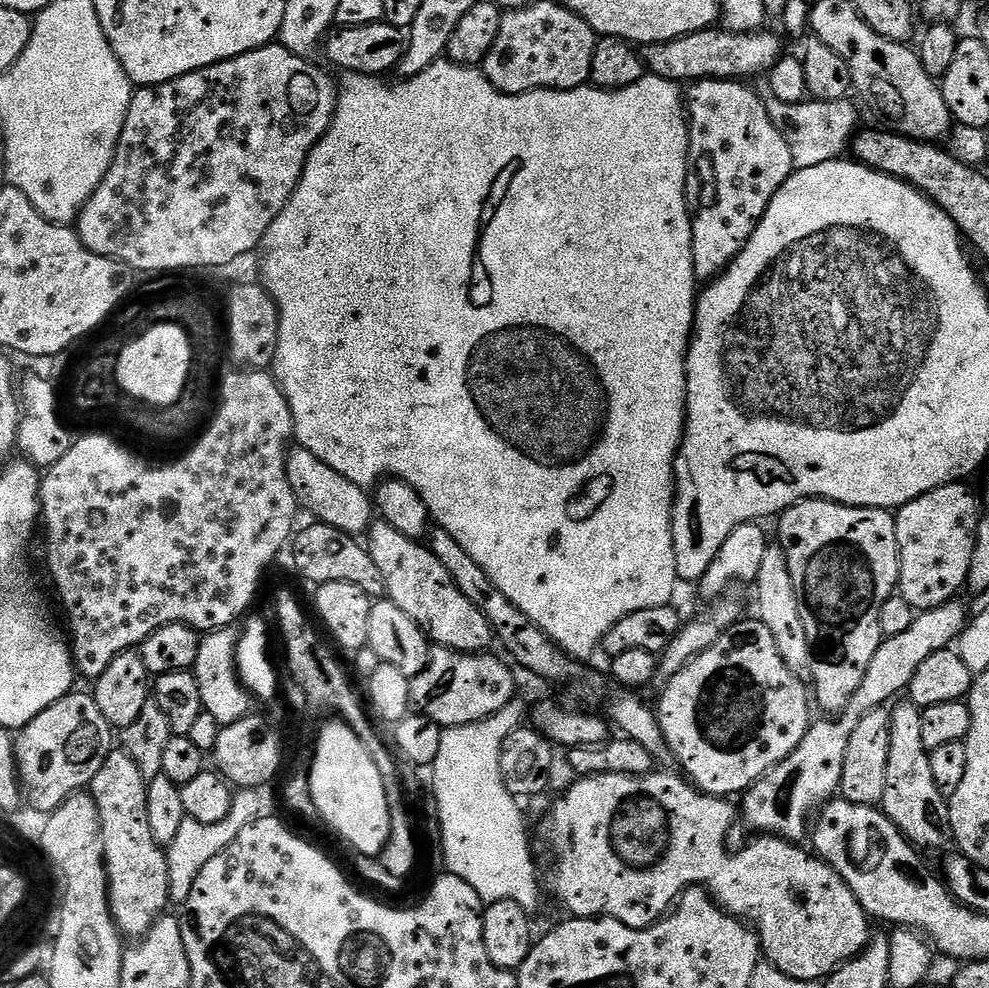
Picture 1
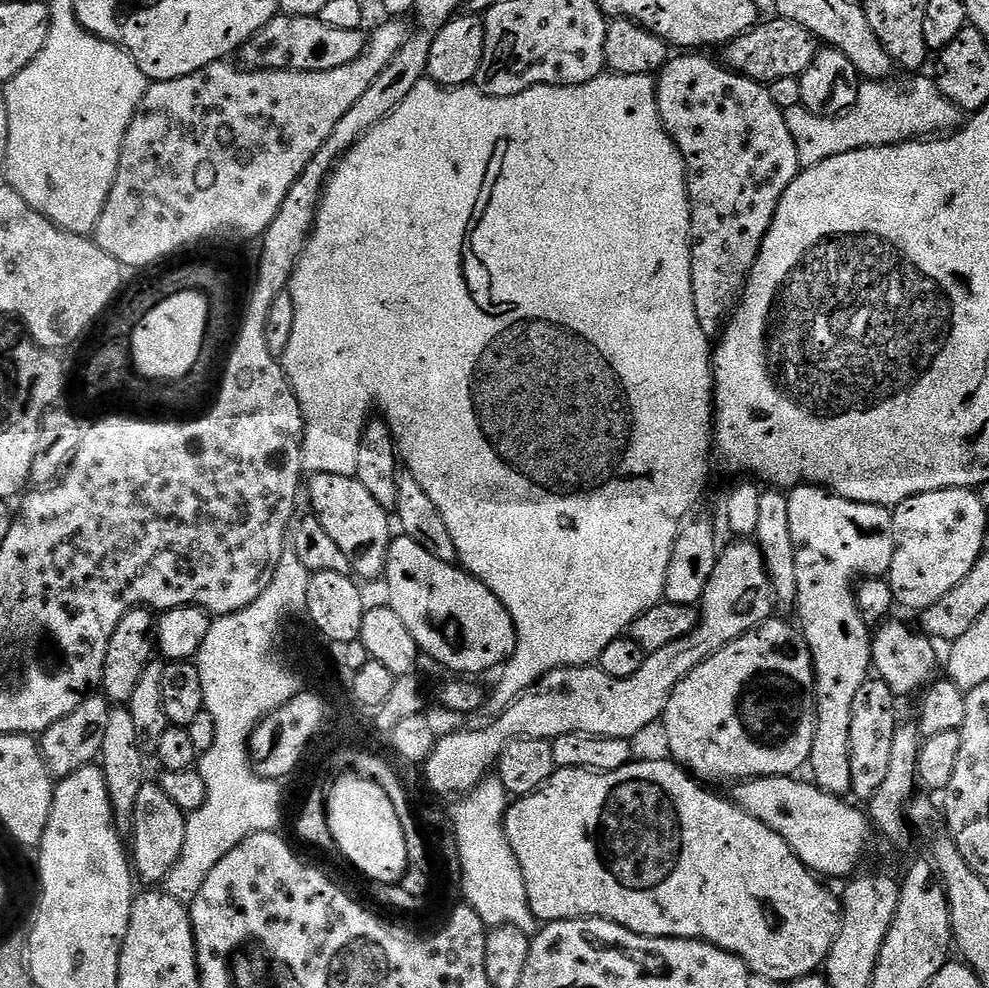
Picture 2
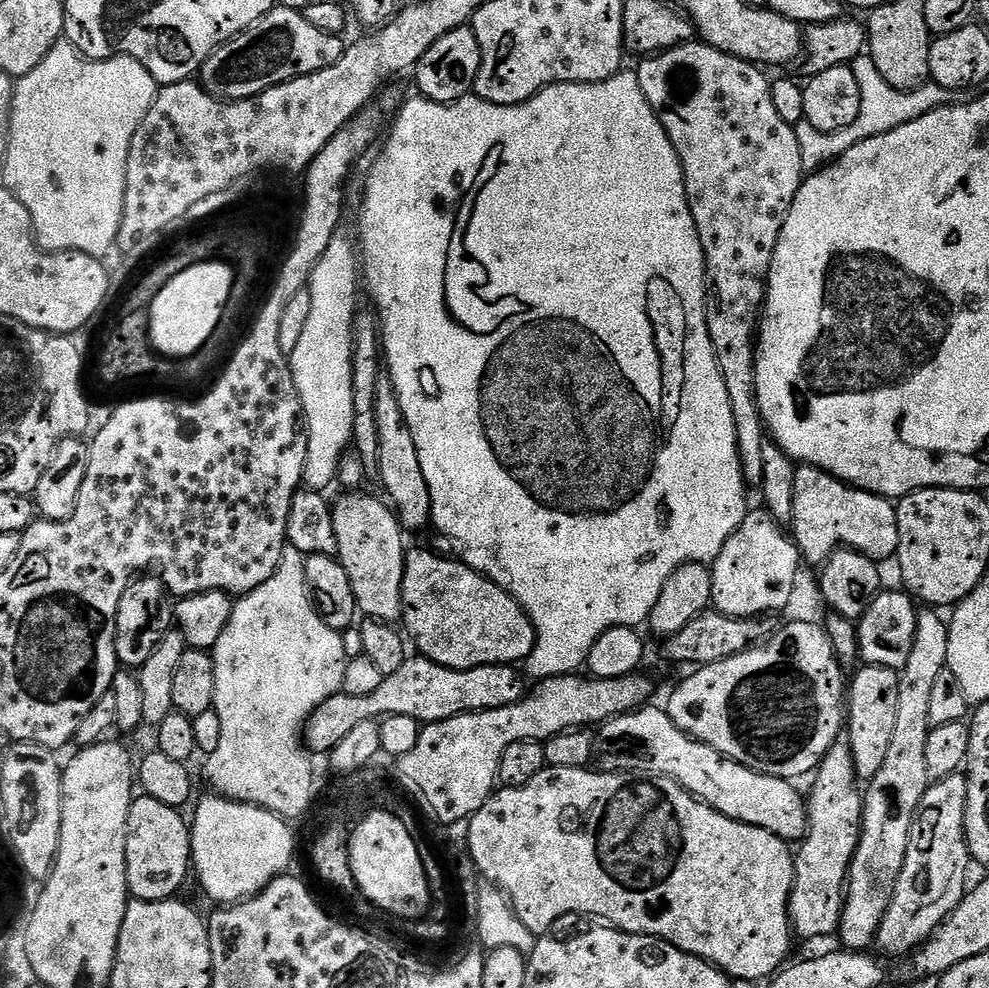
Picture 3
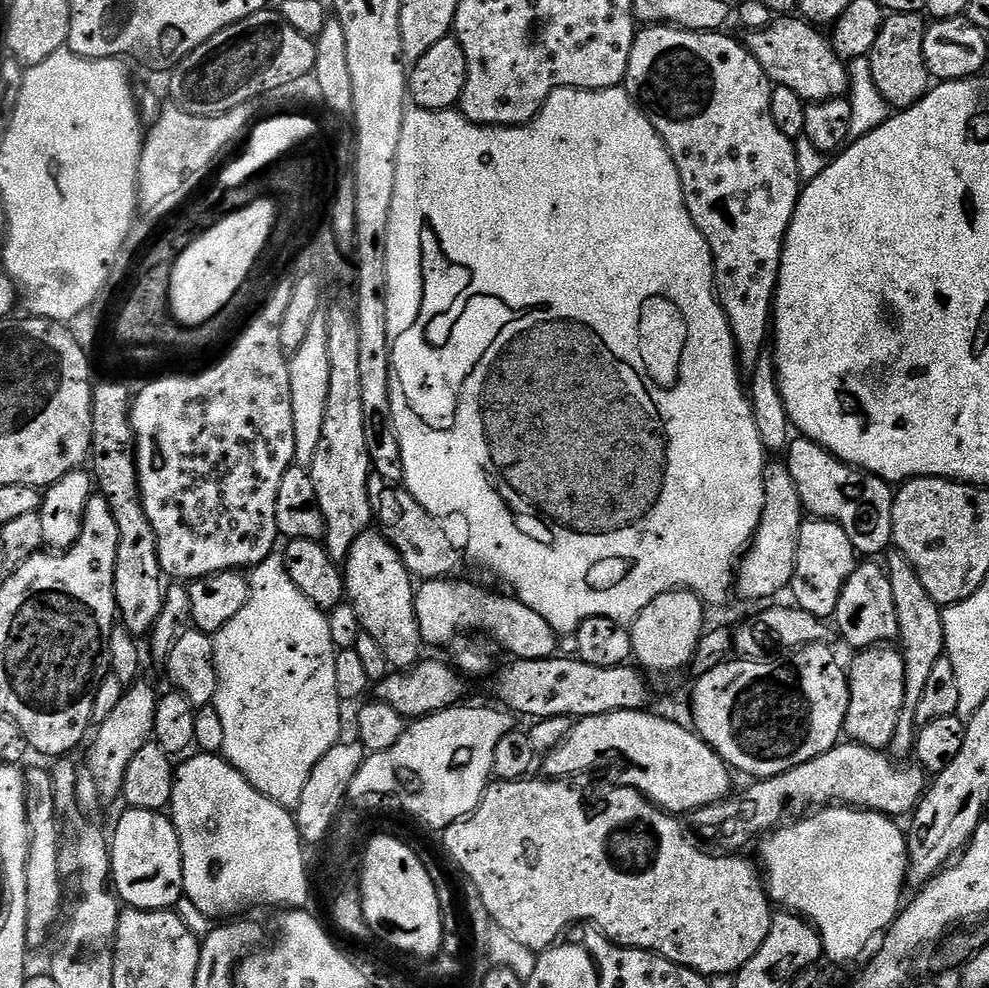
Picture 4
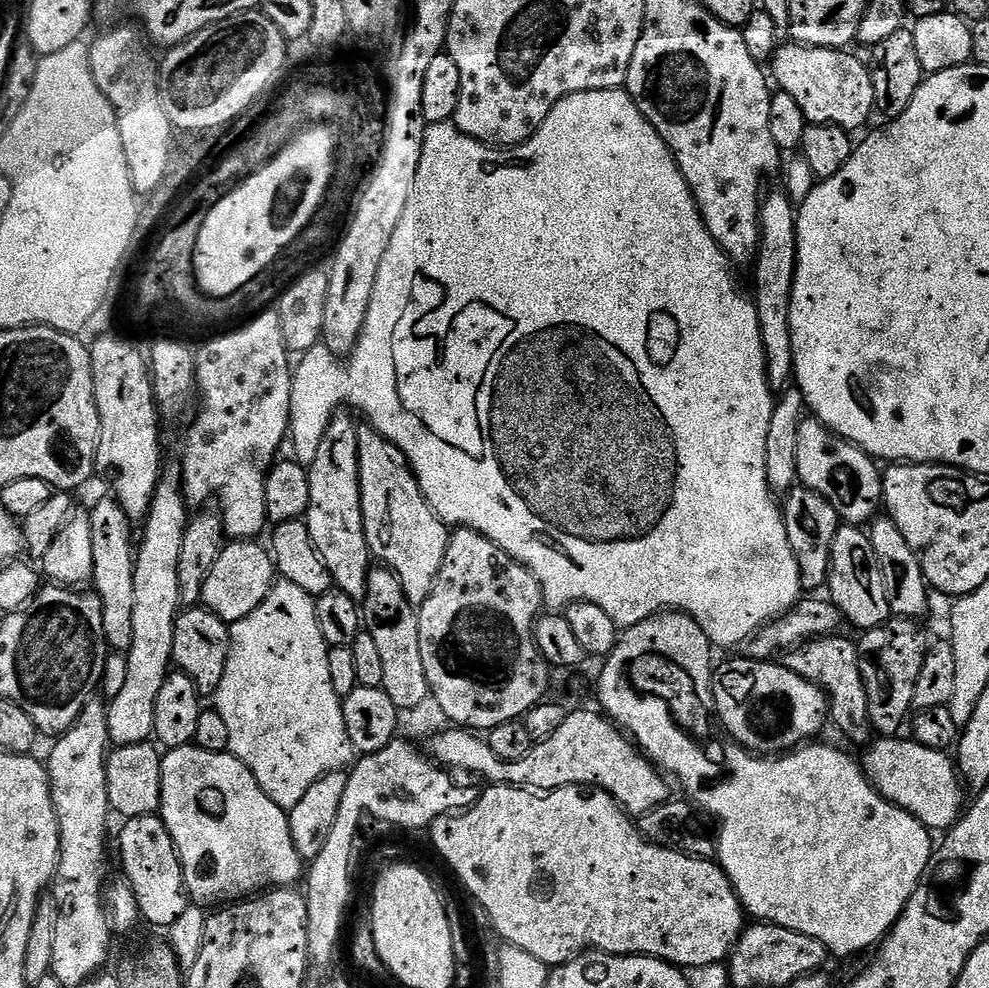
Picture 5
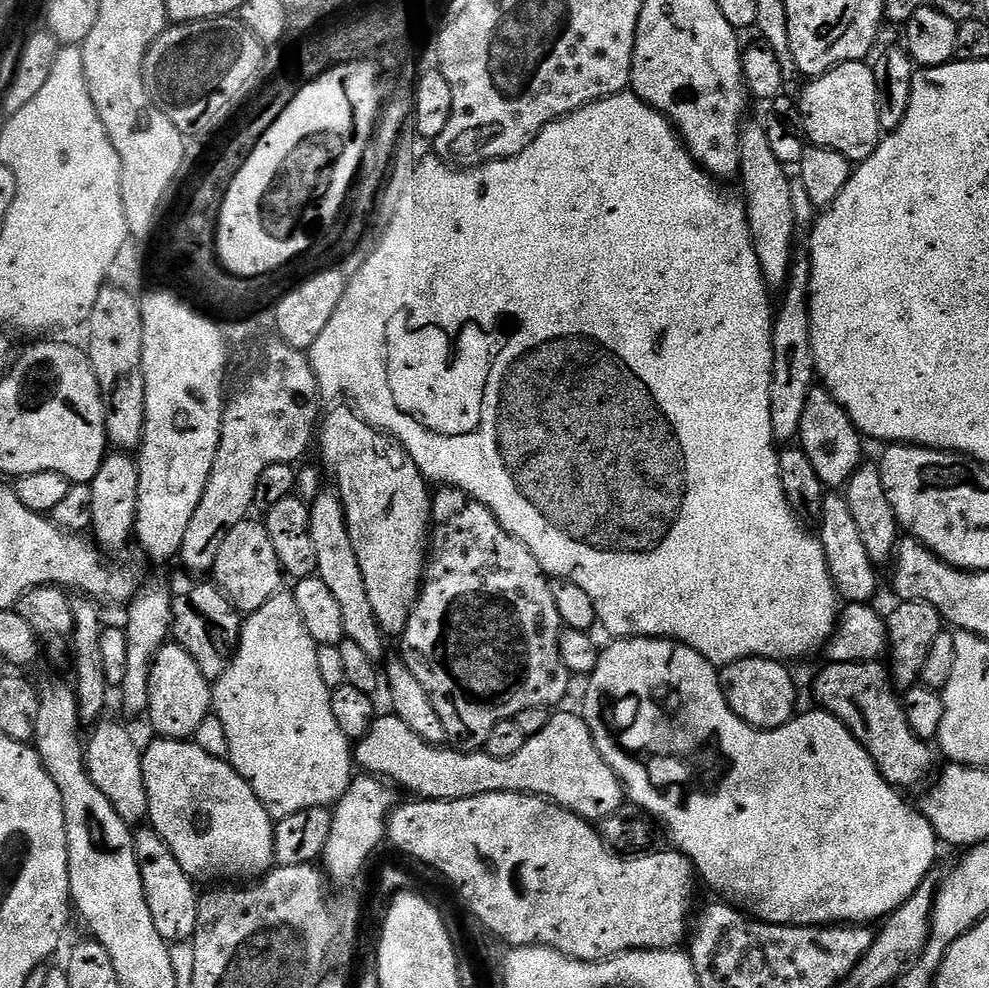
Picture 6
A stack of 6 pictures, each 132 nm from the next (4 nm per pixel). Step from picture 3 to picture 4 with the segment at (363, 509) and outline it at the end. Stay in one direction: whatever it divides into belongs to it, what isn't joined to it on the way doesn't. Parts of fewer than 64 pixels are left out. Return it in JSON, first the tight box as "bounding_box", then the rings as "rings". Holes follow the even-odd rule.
{"bounding_box":[342,530,426,670],"rings":[[[369,530],[360,535],[354,542],[354,546],[350,548],[347,560],[343,561],[342,571],[344,573],[344,591],[357,612],[361,629],[366,634],[370,634],[370,638],[374,638],[374,642],[378,642],[378,646],[382,646],[389,665],[396,670],[407,670],[419,664],[422,659],[420,651],[425,651],[426,645],[418,630],[414,577],[402,562],[398,550],[394,550],[394,546],[385,538],[383,532]]]}

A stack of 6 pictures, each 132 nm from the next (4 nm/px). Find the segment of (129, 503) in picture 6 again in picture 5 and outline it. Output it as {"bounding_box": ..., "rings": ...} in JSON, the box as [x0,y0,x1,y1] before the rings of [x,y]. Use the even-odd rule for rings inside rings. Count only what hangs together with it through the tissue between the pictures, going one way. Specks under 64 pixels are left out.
{"bounding_box":[90,498,136,654],"rings":[[[115,498],[100,500],[90,509],[94,530],[94,570],[91,587],[102,602],[102,630],[109,649],[127,654],[134,642],[134,570],[136,554],[132,528],[134,521],[122,510]]]}

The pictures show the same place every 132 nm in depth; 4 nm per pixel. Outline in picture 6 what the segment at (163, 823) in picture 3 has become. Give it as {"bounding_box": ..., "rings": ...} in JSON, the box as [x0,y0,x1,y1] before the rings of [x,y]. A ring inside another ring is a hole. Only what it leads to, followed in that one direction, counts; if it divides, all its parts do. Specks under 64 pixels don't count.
{"bounding_box":[133,826,198,942],"rings":[[[144,826],[133,835],[134,854],[138,858],[138,870],[142,874],[142,886],[146,894],[146,902],[150,906],[150,914],[154,918],[154,926],[163,940],[169,942],[188,942],[196,934],[198,922],[197,885],[192,877],[178,866],[178,858],[174,858],[174,850],[166,846],[156,829]],[[141,831],[141,832],[140,832]],[[196,887],[196,888],[195,888]]]}

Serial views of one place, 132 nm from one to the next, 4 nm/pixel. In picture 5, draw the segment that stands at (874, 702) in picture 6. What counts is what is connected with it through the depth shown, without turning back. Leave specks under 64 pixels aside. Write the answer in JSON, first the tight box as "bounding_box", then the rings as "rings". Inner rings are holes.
{"bounding_box":[782,634,874,746],"rings":[[[843,634],[821,636],[812,639],[785,652],[782,663],[794,674],[806,678],[810,683],[818,685],[828,697],[828,714],[830,724],[842,735],[854,743],[864,746],[873,739],[874,729],[870,722],[866,686],[860,673],[860,654],[855,643],[852,644]]]}

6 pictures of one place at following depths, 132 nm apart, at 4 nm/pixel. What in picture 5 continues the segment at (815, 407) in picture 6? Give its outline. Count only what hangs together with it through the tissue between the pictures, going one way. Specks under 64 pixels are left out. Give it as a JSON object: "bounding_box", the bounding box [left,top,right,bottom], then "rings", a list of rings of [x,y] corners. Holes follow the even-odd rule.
{"bounding_box":[796,418,884,526],"rings":[[[805,418],[798,426],[798,470],[796,479],[803,487],[813,488],[840,516],[845,525],[864,526],[881,511],[884,478],[877,461],[857,444],[831,432],[821,420]]]}

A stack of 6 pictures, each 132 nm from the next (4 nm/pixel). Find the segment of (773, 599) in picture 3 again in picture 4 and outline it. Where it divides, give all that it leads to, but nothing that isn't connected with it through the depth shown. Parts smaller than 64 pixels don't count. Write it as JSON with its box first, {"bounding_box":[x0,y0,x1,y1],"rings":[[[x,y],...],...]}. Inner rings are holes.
{"bounding_box":[734,462,806,602],"rings":[[[772,462],[765,463],[764,466],[764,505],[762,506],[762,518],[760,519],[760,525],[756,531],[755,536],[752,537],[752,542],[748,546],[747,552],[744,553],[736,574],[736,583],[734,585],[735,591],[740,592],[740,596],[744,600],[764,600],[760,602],[768,602],[771,596],[776,596],[780,591],[787,589],[792,583],[792,575],[794,574],[794,566],[796,565],[796,555],[798,554],[798,538],[800,537],[800,528],[804,525],[806,519],[806,513],[802,506],[802,498],[798,498],[798,486],[794,482],[794,478],[790,478],[790,470],[787,463],[780,462],[780,464],[772,464]]]}

